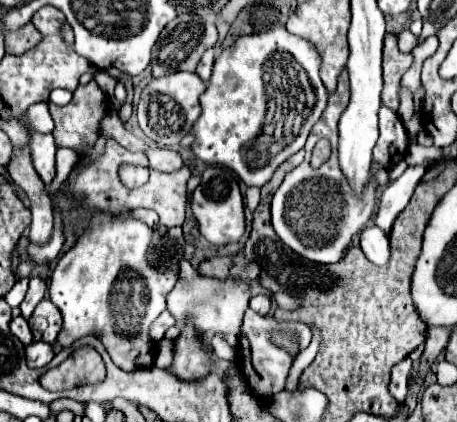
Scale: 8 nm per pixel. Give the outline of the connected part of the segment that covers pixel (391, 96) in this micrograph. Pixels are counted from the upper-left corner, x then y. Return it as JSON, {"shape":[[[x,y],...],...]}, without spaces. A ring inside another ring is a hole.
{"shape":[[[396,34],[384,36],[384,58],[382,58],[382,72],[384,72],[384,90],[382,90],[382,104],[390,110],[398,110],[398,90],[400,78],[412,64],[412,54],[404,54],[398,50]]]}

